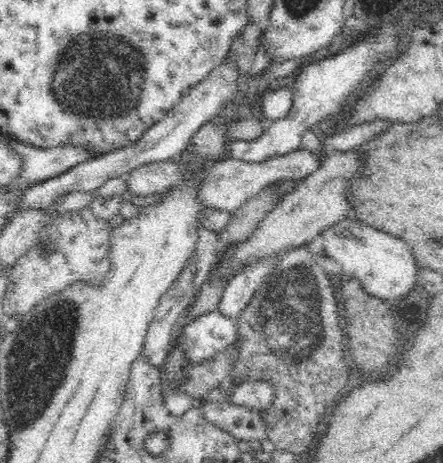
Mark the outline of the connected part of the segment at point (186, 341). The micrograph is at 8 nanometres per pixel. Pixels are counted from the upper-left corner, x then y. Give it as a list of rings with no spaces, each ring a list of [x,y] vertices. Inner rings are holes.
[[[216,308],[186,324],[179,343],[189,363],[203,362],[233,344],[237,335],[236,319]]]

